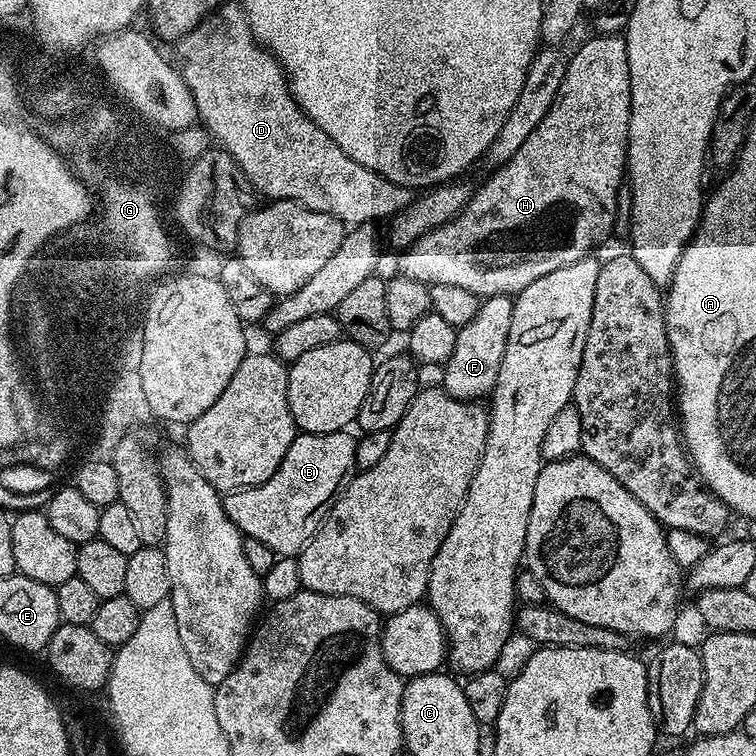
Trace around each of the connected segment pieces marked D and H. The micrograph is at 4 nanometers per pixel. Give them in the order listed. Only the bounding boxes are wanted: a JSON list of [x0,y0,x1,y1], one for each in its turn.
[[175,2,414,226],[398,34,630,298]]

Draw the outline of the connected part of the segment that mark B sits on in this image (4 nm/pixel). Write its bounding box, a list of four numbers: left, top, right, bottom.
[223,431,358,557]

